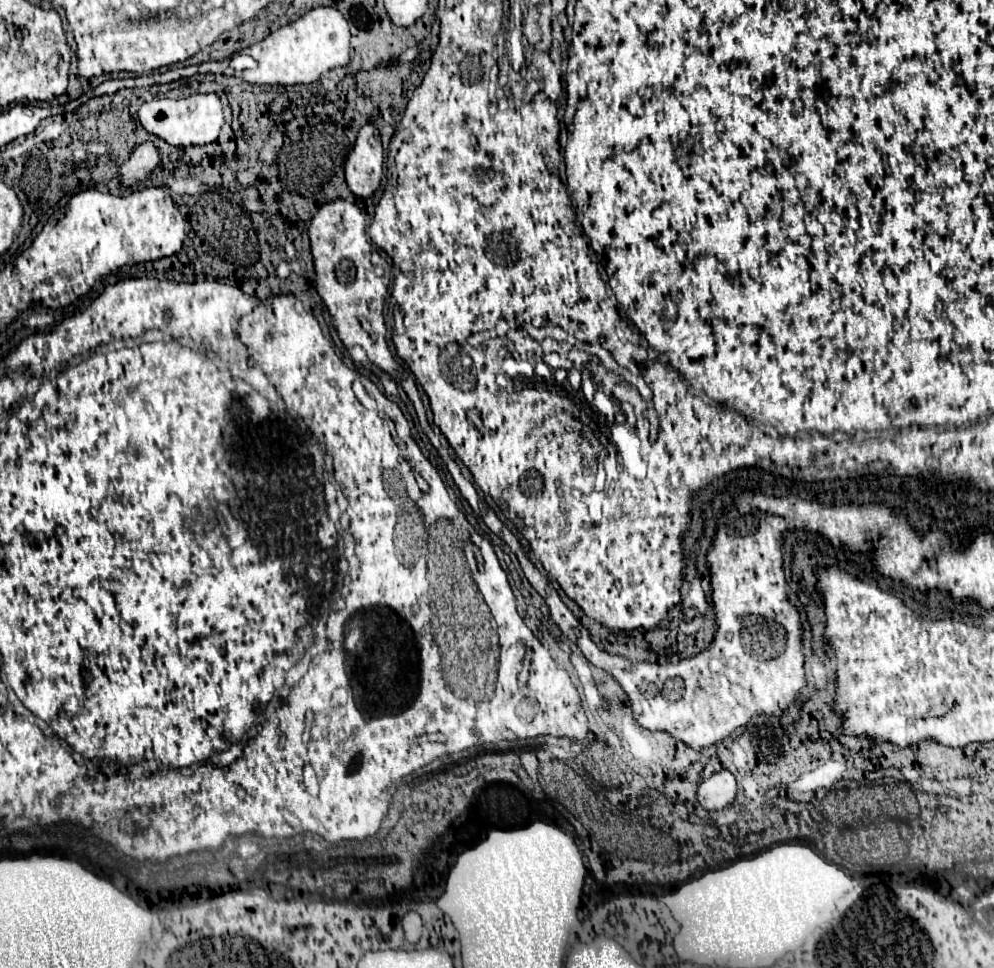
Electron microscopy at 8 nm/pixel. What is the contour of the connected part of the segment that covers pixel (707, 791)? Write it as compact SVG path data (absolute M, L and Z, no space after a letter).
M729 771L713 773L697 789L697 801L705 811L717 811L733 803L737 793L737 781Z

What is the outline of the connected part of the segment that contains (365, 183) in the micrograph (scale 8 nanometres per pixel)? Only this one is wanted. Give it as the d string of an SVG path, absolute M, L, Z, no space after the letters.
M371 123L363 125L355 147L345 161L347 187L361 199L369 199L377 191L383 175L383 149L379 147L379 141L373 145L373 137L377 137L375 127Z

